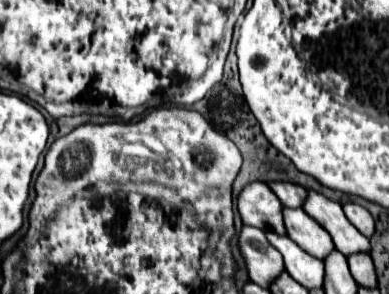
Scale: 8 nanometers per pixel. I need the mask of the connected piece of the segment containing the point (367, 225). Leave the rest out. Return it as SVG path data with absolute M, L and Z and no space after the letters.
M345 203L343 205L343 211L347 215L347 219L365 235L373 235L373 217L371 213L363 207L363 205L357 205L357 203Z

